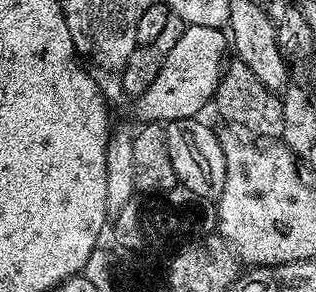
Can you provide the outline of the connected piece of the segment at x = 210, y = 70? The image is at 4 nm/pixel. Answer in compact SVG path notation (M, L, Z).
M198 21L193 22L193 27L192 24L185 26L182 37L178 37L178 45L174 45L170 57L166 57L162 65L162 73L154 77L154 85L135 100L141 120L144 123L163 121L165 124L195 120L196 114L215 100L220 76L226 66L224 50L227 52L229 47L229 36L221 28L207 27Z

